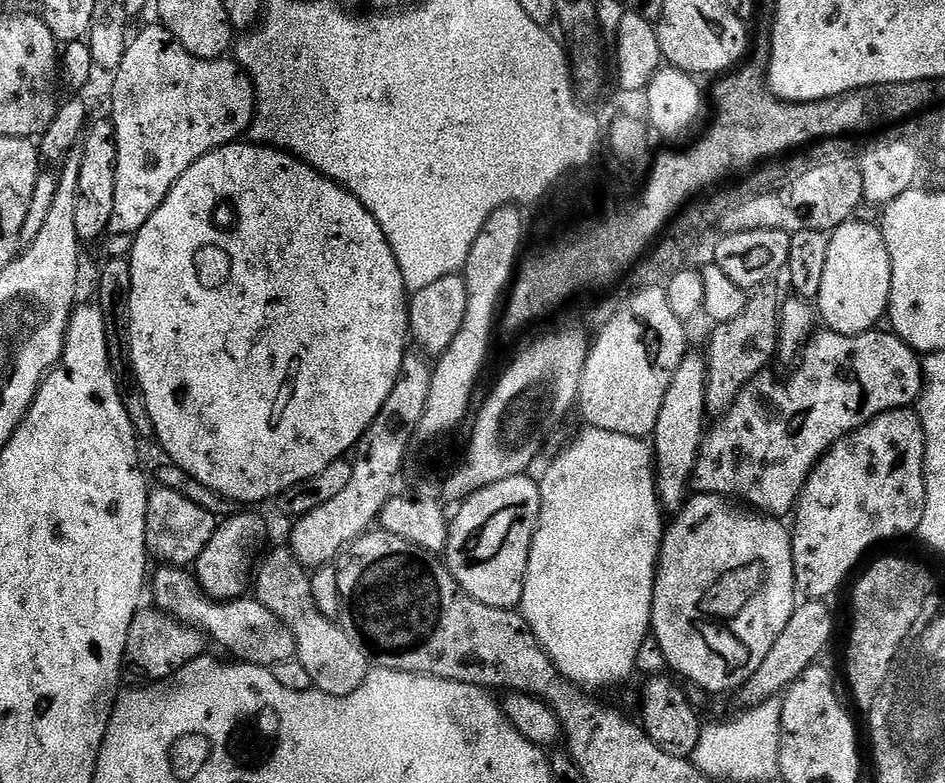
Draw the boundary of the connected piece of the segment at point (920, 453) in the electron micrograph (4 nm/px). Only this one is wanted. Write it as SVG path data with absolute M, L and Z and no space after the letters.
M897 410L895 412L884 412L871 420L863 428L850 436L839 440L828 449L826 455L820 463L812 469L812 475L808 478L808 483L804 485L804 491L800 494L800 499L794 509L796 525L791 525L792 534L792 557L794 558L794 574L796 575L796 586L801 597L809 601L827 601L827 596L831 592L836 592L840 588L840 583L852 572L852 567L864 556L867 548L872 548L875 544L880 544L883 540L892 540L895 536L908 536L919 529L922 522L922 514L926 506L926 482L924 481L924 427L920 425L919 415L912 410Z

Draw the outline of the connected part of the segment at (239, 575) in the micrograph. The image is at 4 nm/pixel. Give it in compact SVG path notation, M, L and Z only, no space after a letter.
M238 514L217 525L215 534L194 565L195 578L209 599L227 602L245 595L244 590L247 584L249 587L254 570L252 557L257 554L267 532L265 522L254 514Z

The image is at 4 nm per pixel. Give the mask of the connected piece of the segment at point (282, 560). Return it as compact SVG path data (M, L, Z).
M287 547L280 548L273 556L265 558L261 568L259 565L254 576L254 599L292 631L296 640L295 659L300 660L305 674L312 679L311 687L330 696L349 696L368 677L370 662L362 646L354 642L347 630L324 617L323 610L316 605L316 596L307 575L304 565L296 561L291 551Z

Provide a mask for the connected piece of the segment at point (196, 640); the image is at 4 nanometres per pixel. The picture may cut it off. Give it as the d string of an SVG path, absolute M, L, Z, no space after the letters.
M141 610L136 613L134 622L130 622L130 634L126 638L126 654L124 655L123 675L140 682L163 682L180 672L186 665L194 663L205 655L206 637L203 632L181 624L173 616L166 616L159 610Z

